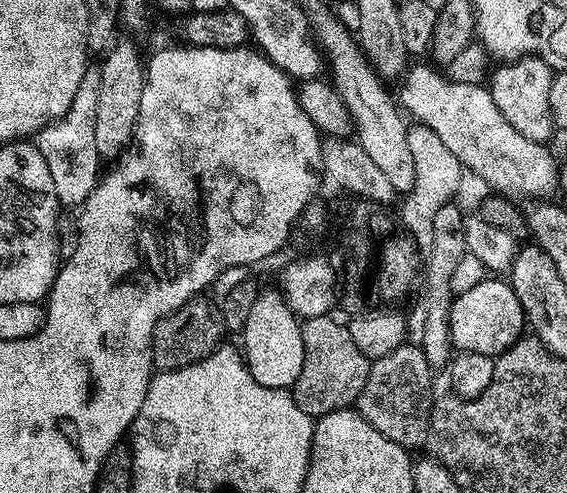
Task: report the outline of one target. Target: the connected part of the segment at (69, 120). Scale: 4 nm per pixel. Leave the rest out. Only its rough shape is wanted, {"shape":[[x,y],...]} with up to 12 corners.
{"shape":[[98,68],[37,144],[60,206],[82,206],[101,176]]}

